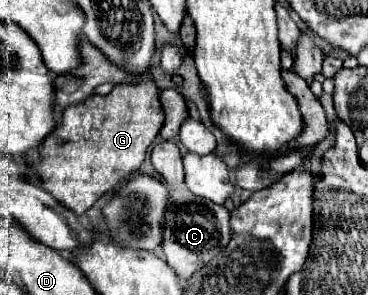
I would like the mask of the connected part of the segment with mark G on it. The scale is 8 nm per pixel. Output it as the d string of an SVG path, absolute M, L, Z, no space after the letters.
M145 78L137 84L117 84L107 96L93 94L85 102L67 106L61 112L55 132L45 138L37 152L29 154L29 174L35 174L41 188L51 192L63 206L83 214L105 192L117 186L121 178L139 170L163 122L165 112L161 112L155 80Z

